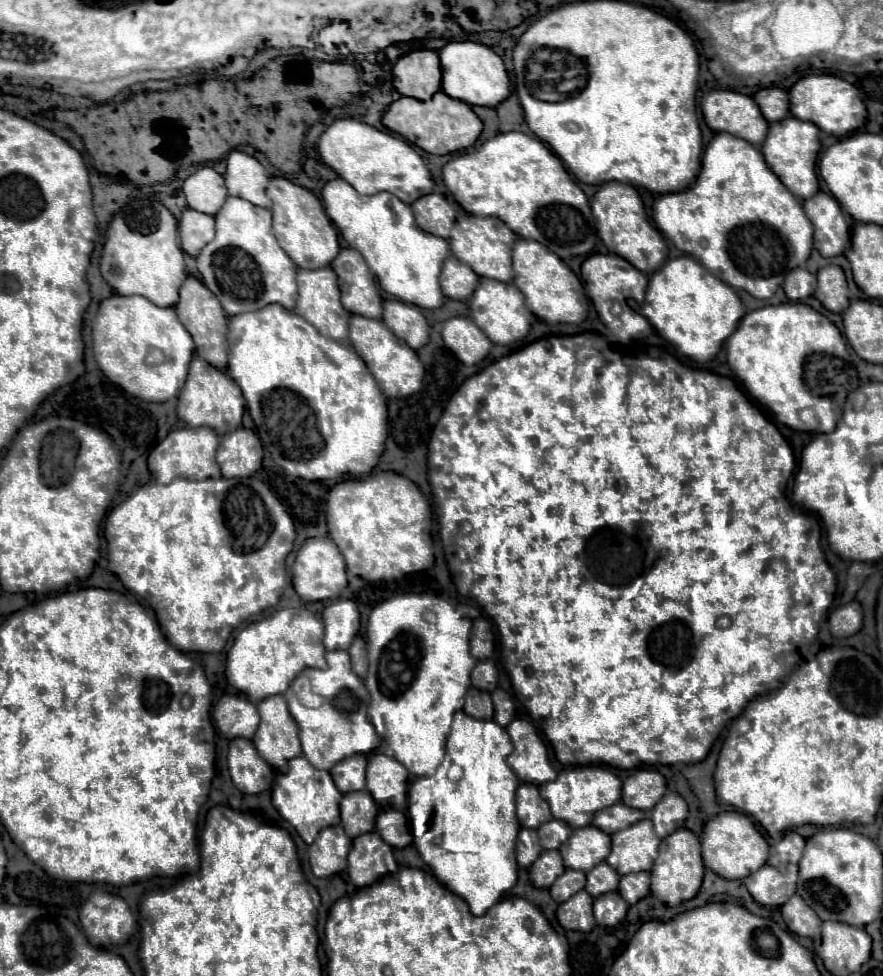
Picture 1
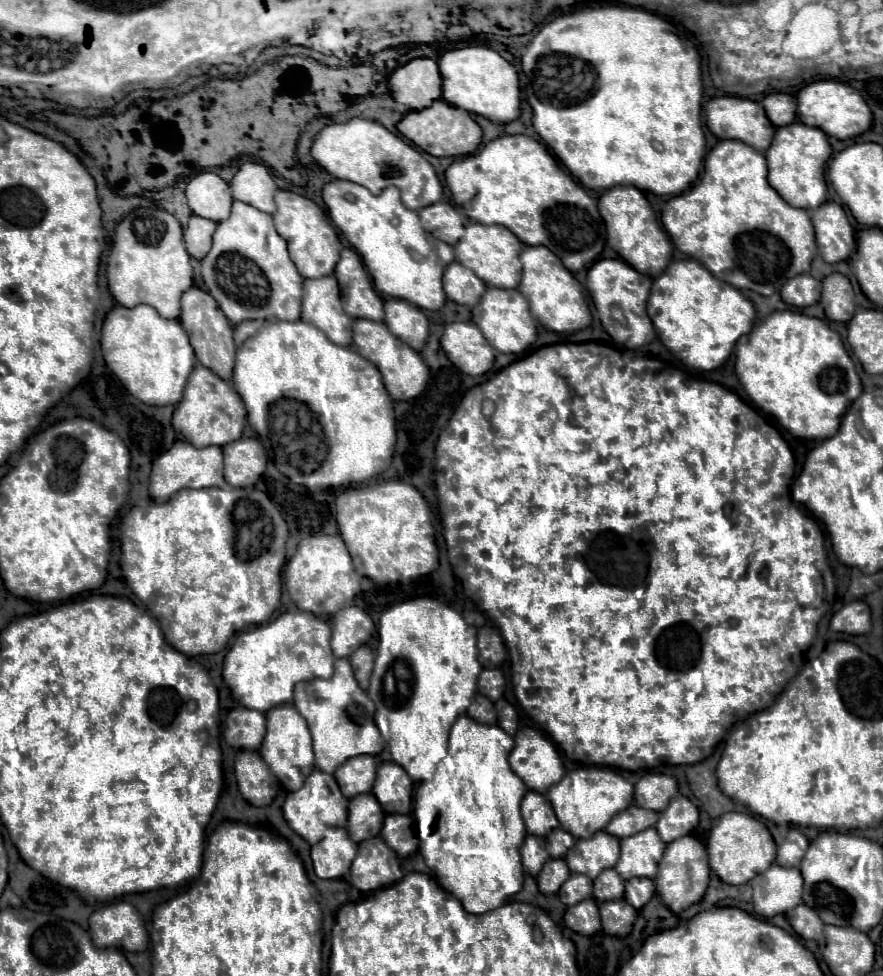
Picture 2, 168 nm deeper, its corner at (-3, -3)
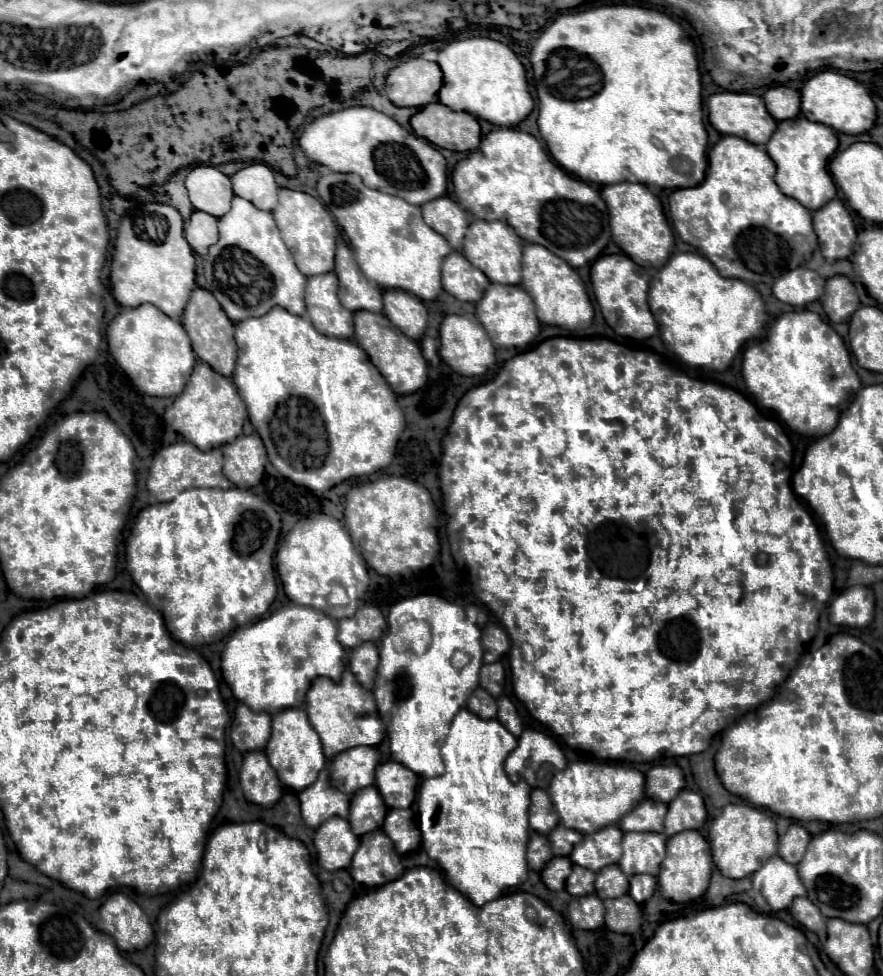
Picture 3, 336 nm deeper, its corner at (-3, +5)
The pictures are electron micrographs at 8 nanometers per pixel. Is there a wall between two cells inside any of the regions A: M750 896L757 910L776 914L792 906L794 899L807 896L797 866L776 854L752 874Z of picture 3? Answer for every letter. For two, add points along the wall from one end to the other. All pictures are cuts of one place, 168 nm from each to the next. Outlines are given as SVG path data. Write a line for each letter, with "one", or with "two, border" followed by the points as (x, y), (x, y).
A: one

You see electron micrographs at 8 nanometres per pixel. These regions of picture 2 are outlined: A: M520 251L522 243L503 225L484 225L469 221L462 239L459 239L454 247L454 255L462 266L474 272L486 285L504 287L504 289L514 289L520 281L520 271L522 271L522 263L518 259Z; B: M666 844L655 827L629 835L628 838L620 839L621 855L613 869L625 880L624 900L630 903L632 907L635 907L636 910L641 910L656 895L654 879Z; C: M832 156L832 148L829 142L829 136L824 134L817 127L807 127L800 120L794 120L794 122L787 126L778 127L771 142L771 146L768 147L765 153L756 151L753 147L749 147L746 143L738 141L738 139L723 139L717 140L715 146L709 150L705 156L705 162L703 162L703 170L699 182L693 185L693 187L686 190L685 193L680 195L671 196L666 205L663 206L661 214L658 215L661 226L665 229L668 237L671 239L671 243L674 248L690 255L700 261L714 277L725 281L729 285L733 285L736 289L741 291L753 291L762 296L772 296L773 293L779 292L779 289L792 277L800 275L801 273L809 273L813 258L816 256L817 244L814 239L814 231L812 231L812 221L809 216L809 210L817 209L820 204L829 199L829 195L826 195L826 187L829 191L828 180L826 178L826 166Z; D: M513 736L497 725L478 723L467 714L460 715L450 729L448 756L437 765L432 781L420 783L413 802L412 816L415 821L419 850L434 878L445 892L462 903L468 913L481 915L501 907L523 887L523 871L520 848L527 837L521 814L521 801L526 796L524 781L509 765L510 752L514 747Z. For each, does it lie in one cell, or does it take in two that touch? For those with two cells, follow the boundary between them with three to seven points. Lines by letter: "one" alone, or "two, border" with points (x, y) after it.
A: one
B: two, border (653, 880), (647, 877), (632, 877), (625, 881)
C: two, border (765, 153), (767, 182), (787, 202), (804, 208), (807, 211)
D: one

